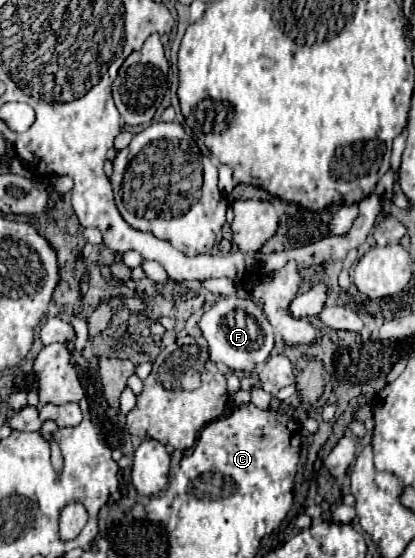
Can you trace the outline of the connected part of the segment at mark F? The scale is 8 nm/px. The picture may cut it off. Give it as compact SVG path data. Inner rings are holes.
M230 296L220 298L212 308L208 308L200 322L200 332L208 340L210 360L226 364L230 370L250 372L256 364L268 360L274 348L274 332L266 318L266 314L258 308L258 304L248 296Z

